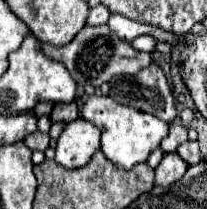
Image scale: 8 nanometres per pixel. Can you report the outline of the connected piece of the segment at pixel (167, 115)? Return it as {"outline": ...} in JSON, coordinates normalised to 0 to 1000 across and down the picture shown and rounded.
{"outline":[[[720,306],[652,364],[546,364],[527,411],[527,459],[585,498],[729,536],[797,584],[836,584],[855,555],[836,440],[758,306]]]}

